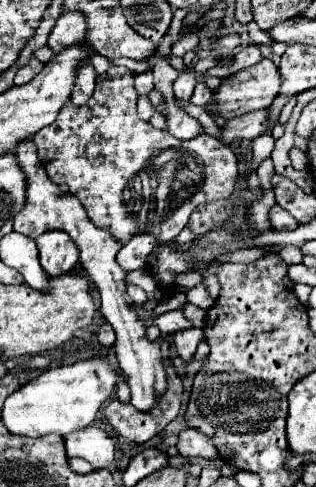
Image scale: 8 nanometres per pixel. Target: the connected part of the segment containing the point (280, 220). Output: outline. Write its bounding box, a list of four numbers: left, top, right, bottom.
[270,204,298,230]

